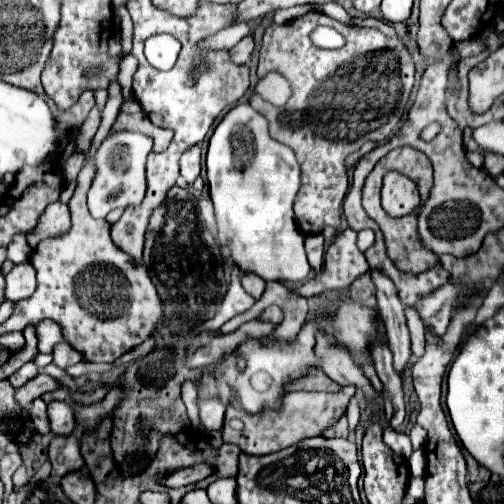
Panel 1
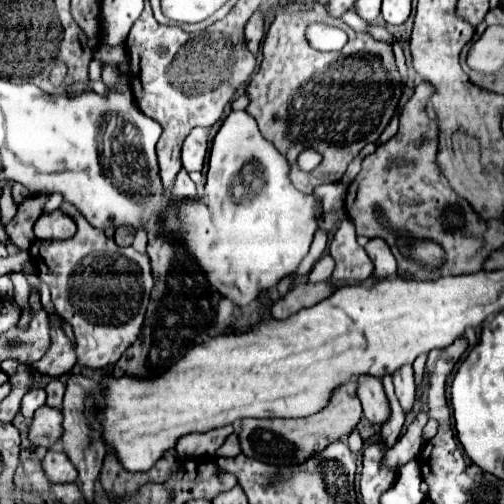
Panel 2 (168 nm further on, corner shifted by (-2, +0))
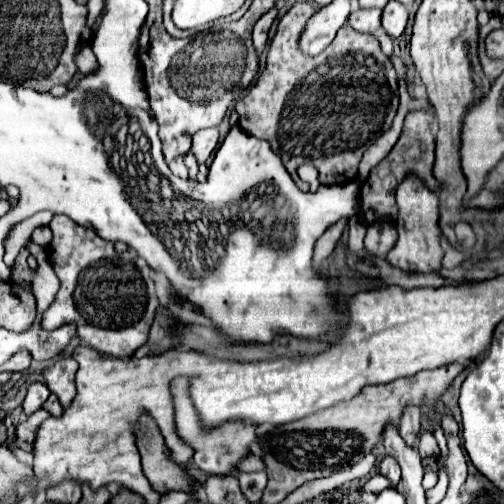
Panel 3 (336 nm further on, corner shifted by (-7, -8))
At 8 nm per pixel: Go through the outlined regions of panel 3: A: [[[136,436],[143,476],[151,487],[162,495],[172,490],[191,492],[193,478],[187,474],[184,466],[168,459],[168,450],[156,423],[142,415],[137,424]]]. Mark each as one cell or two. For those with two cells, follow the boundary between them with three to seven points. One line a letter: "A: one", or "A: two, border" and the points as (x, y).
A: one

